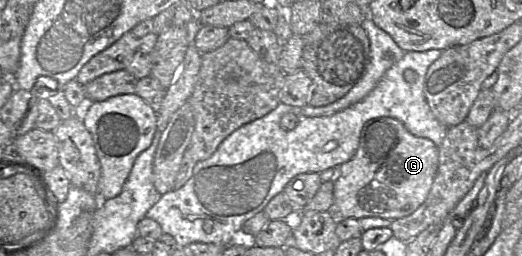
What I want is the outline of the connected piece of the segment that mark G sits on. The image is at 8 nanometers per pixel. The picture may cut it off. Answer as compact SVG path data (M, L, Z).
M391 117L367 121L354 156L336 170L332 213L337 218L395 220L412 214L427 198L439 164L439 147L410 133Z

